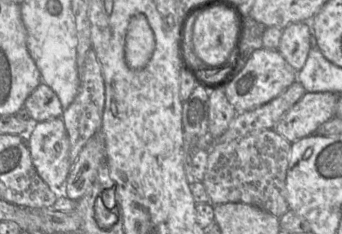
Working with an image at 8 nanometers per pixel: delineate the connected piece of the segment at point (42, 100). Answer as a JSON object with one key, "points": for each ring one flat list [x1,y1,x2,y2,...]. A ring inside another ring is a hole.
{"points":[[43,83,27,97,24,109,28,116,37,122,61,118,64,112,57,94]]}

